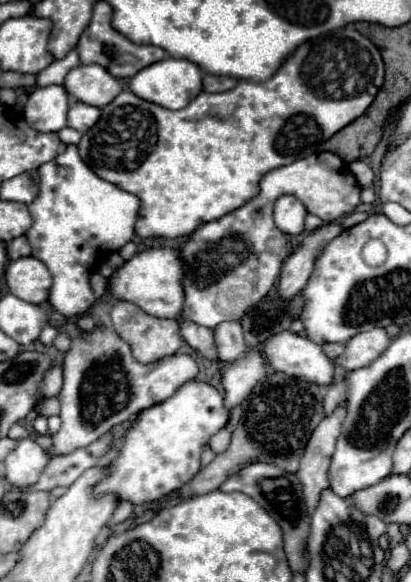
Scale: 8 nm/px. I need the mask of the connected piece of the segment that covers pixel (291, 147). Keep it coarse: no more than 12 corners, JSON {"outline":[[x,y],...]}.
{"outline":[[346,26],[266,82],[168,110],[122,92],[82,160],[180,238],[314,154],[380,90]]}

